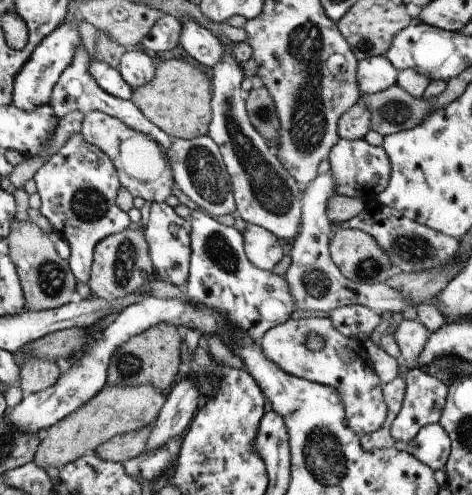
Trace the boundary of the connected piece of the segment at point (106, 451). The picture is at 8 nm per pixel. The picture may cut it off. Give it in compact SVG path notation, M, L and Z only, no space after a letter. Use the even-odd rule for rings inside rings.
M152 422L128 434L116 434L112 439L99 445L94 452L101 460L120 462L122 464L147 449L148 438L154 424Z

